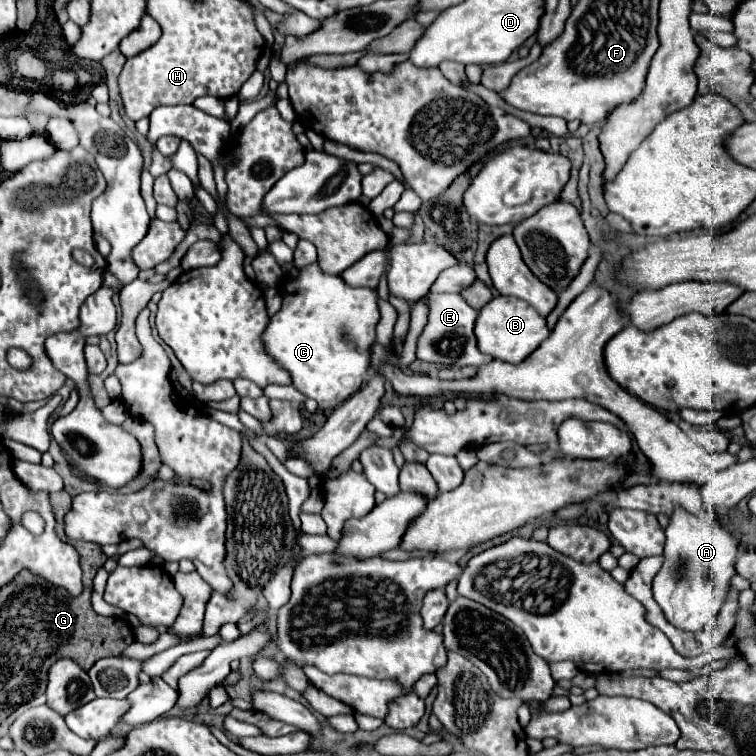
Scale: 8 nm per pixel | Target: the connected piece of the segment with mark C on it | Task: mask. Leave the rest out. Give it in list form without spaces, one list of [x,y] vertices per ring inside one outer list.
[[[316,263],[300,269],[300,277],[286,283],[286,293],[288,297],[282,297],[282,309],[270,319],[270,325],[264,331],[262,339],[266,351],[278,365],[290,371],[294,387],[300,393],[314,399],[322,411],[334,411],[362,387],[364,375],[370,369],[370,347],[376,343],[376,325],[380,321],[378,295],[368,287],[348,287],[340,275],[326,275]]]

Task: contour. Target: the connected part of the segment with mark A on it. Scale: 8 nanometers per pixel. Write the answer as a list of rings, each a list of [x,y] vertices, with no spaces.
[[[684,509],[674,511],[666,527],[664,565],[652,581],[652,593],[666,619],[682,631],[702,631],[716,625],[716,617],[728,597],[730,579],[736,575],[738,545],[728,529],[720,529],[710,517],[696,517]]]

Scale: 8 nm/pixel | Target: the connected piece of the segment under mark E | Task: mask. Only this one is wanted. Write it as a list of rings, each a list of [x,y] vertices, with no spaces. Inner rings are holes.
[[[426,293],[424,297],[420,297],[420,301],[426,303],[428,307],[428,323],[422,331],[422,335],[418,337],[418,345],[416,345],[416,359],[420,361],[428,361],[428,363],[440,363],[440,365],[488,365],[492,359],[484,353],[480,353],[478,345],[476,345],[476,337],[474,337],[474,323],[476,323],[476,315],[478,311],[472,309],[462,295],[454,295],[454,293]]]

